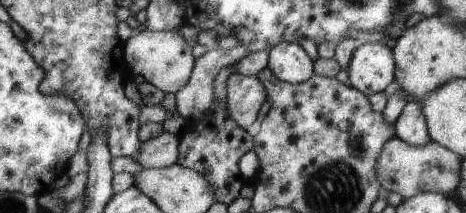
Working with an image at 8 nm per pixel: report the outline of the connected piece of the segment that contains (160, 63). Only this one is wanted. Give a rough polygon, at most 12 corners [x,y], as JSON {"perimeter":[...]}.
{"perimeter":[[142,27],[124,45],[130,74],[165,94],[190,83],[197,59],[178,30]]}

